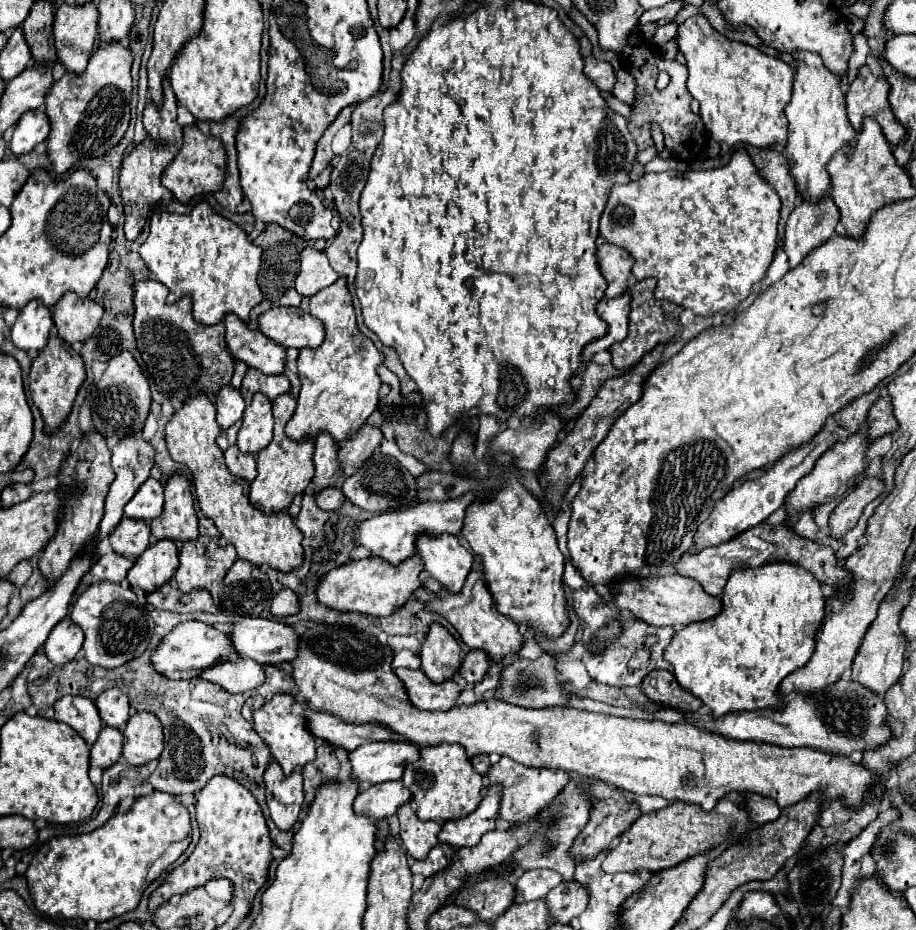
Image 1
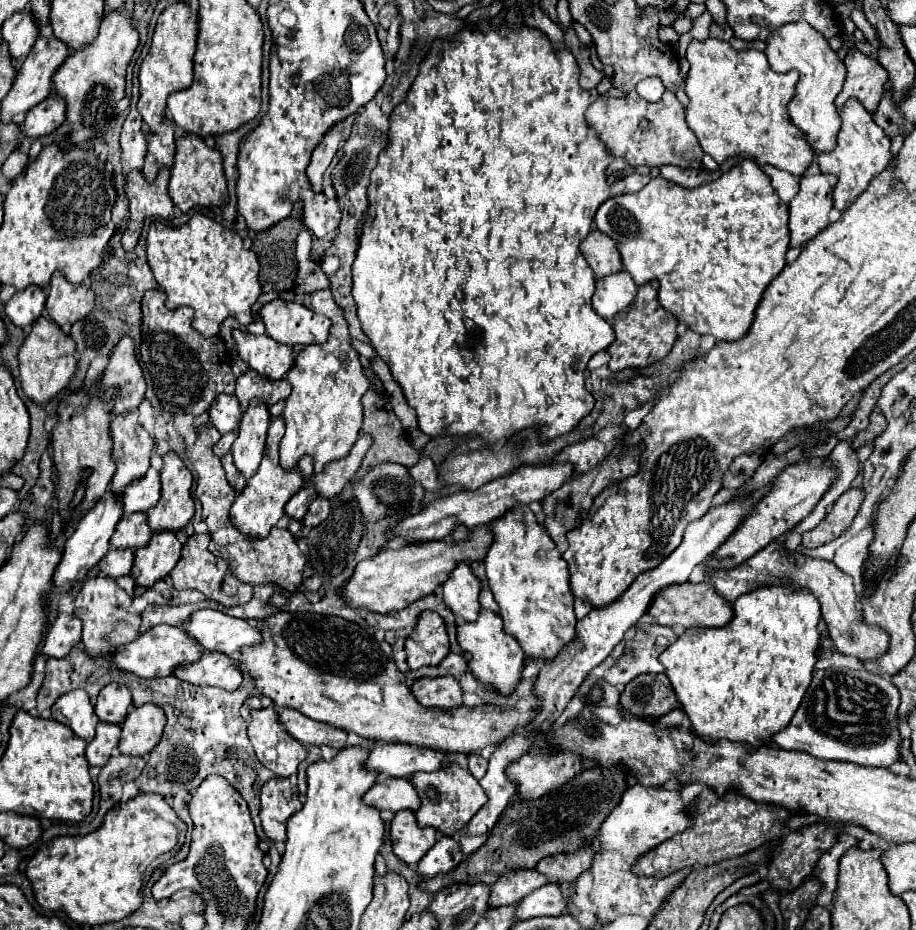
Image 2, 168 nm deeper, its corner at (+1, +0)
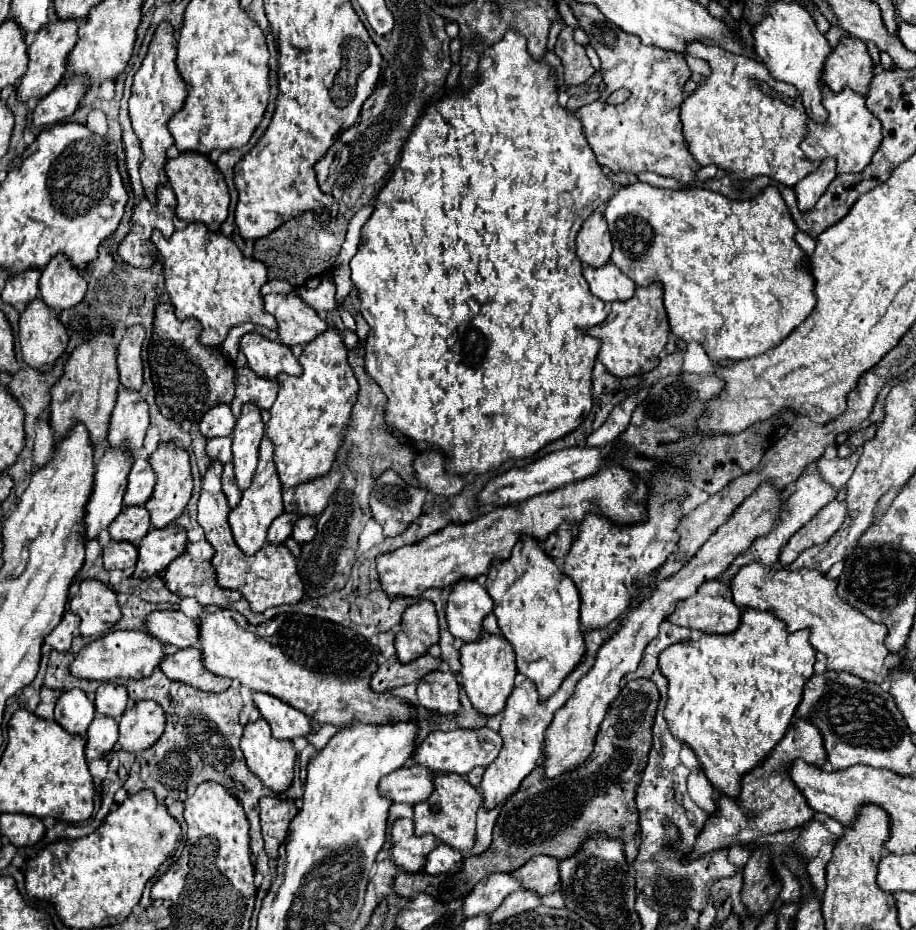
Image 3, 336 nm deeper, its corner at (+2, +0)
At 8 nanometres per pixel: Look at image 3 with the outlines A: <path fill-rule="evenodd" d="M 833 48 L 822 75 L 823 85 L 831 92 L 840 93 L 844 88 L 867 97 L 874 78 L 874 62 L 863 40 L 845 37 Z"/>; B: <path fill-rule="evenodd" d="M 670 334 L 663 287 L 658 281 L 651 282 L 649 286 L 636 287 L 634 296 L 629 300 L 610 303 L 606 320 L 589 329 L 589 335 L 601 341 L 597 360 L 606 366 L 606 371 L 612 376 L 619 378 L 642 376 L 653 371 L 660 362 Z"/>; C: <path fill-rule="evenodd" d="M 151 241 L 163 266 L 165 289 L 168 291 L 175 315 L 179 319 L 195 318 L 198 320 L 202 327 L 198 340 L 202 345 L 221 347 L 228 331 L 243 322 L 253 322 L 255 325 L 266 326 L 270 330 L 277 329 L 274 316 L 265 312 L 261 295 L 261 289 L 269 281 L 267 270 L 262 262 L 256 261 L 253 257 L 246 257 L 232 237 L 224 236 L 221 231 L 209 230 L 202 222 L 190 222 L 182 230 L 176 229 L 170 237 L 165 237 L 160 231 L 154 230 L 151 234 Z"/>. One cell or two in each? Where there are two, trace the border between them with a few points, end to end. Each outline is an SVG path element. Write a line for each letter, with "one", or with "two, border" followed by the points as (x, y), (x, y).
A: one
B: one
C: one

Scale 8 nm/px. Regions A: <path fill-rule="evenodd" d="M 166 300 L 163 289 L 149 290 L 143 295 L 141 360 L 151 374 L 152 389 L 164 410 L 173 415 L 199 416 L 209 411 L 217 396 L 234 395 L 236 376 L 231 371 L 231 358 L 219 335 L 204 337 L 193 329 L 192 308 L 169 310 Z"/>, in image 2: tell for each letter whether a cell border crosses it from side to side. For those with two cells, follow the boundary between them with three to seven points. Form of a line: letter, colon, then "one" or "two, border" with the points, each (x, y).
A: one

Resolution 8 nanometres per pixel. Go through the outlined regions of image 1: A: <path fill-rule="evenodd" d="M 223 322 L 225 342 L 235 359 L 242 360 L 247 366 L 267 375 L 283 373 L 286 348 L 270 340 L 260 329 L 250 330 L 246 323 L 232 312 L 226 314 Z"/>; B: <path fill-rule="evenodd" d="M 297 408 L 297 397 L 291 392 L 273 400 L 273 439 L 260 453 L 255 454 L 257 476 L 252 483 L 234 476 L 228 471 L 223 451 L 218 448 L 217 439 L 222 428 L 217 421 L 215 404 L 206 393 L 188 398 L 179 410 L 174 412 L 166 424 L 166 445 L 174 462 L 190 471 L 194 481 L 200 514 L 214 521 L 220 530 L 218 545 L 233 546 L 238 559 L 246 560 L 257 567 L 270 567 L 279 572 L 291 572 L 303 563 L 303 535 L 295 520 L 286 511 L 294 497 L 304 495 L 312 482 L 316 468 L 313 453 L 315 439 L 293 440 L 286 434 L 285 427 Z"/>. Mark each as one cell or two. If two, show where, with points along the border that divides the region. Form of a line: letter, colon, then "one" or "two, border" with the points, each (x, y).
A: one
B: two, border (250, 483), (248, 498), (256, 507), (266, 511), (285, 511)

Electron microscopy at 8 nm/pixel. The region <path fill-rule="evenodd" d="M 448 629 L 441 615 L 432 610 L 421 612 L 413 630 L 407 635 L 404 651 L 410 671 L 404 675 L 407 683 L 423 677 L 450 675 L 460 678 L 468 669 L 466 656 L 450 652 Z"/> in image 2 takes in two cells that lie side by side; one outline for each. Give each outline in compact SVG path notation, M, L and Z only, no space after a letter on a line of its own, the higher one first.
M432 610L421 612L413 630L407 635L404 651L407 654L407 664L410 670L417 670L424 666L435 666L442 662L443 658L449 654L450 642L448 629L441 615Z
M449 651L449 654L443 658L442 662L435 666L424 666L417 670L410 670L404 675L407 683L423 677L437 677L450 675L455 678L460 678L468 669L466 656L462 654L454 654Z

